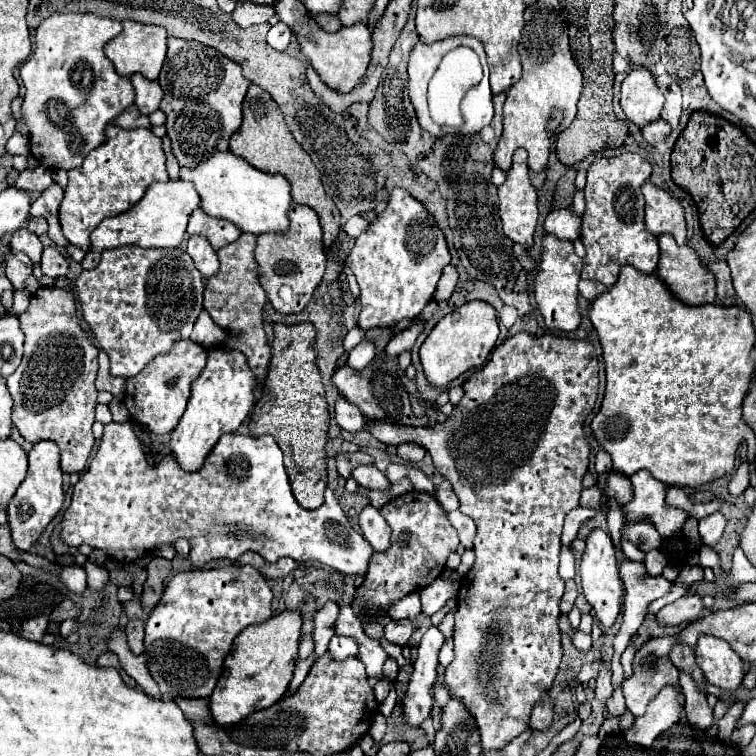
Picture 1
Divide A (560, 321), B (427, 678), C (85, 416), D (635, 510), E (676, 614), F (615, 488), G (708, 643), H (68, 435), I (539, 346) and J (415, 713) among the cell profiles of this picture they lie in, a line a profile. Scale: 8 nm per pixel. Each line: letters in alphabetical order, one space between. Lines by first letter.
A
B J
C H
D
E
F
G
I

